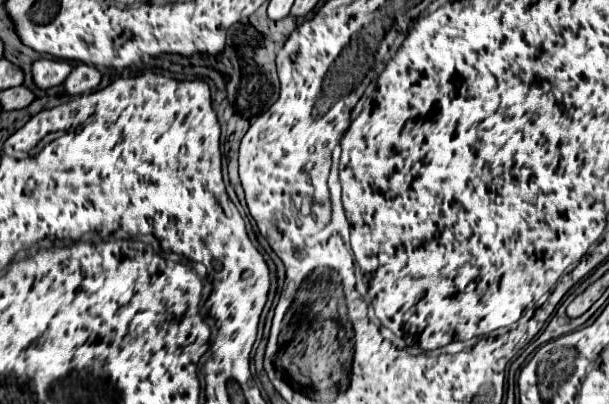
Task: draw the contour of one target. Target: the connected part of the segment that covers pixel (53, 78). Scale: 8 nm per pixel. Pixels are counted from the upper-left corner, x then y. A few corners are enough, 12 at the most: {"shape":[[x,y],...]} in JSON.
{"shape":[[41,58],[31,68],[41,90],[59,86],[71,72],[67,62]]}

